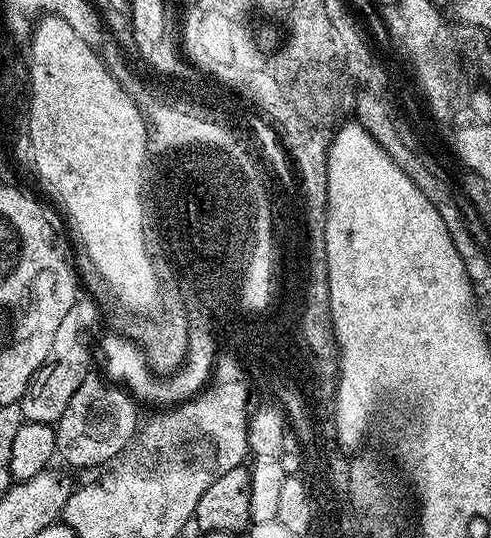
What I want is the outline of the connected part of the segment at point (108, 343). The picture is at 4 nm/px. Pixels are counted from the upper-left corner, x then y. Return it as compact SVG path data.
M107 333L103 341L97 344L97 358L101 360L100 371L110 382L124 387L143 406L161 406L160 408L176 407L179 403L194 399L207 385L207 380L212 377L214 358L207 348L199 350L201 346L189 344L187 360L181 368L173 373L163 375L157 373L146 351L136 342L115 333Z

